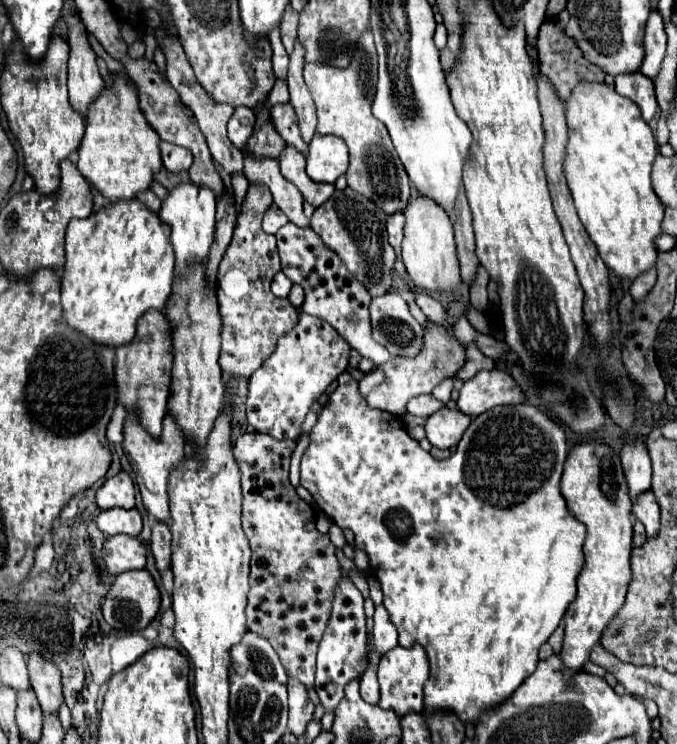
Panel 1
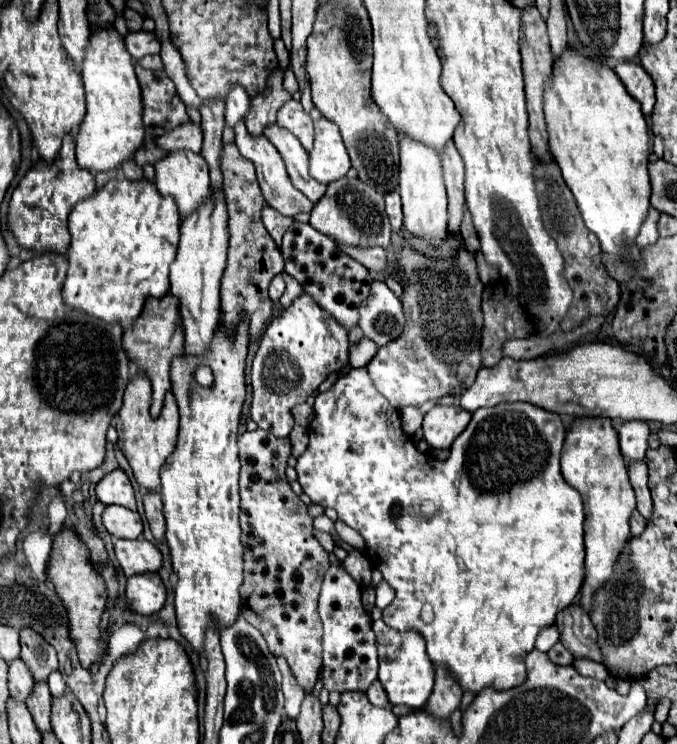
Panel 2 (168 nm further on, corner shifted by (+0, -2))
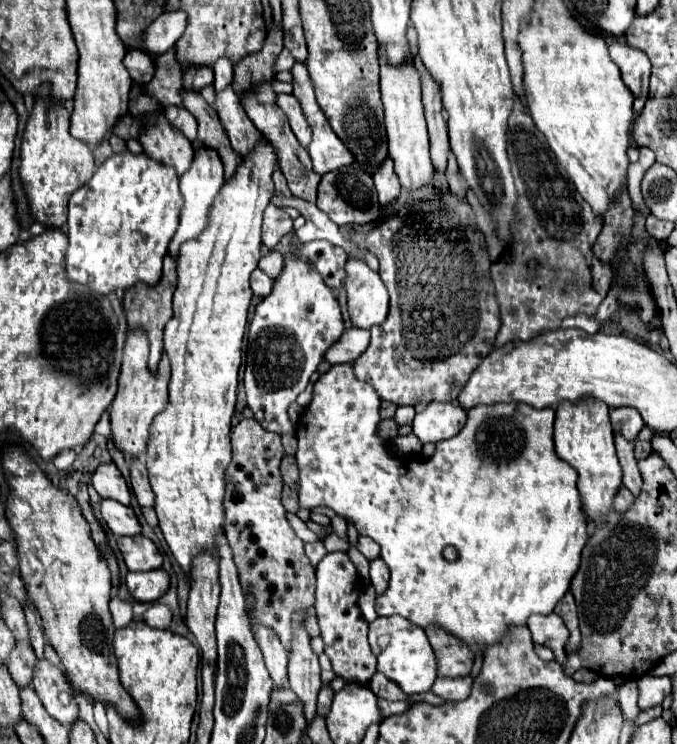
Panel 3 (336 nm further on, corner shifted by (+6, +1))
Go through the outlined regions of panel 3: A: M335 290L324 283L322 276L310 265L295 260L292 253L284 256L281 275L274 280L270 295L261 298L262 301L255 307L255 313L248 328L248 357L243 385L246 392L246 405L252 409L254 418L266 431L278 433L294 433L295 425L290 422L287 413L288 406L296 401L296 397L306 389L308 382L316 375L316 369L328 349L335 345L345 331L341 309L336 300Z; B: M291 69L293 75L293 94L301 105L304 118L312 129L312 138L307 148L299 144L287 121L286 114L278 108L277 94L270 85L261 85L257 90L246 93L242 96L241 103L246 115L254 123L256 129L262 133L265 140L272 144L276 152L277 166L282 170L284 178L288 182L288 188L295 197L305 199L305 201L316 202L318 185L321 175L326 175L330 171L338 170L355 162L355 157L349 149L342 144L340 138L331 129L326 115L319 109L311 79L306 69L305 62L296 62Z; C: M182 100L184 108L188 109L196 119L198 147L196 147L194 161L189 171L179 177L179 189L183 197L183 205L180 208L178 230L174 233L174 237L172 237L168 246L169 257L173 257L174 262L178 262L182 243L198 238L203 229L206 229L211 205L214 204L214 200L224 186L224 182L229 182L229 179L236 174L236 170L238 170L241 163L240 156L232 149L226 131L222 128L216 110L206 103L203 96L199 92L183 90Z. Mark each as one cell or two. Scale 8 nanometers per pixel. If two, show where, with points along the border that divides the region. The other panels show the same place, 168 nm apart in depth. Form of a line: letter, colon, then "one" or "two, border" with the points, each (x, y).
A: one
B: two, border (307, 148), (312, 169), (320, 175)
C: two, border (198, 145), (211, 148), (217, 154), (223, 166), (225, 181)

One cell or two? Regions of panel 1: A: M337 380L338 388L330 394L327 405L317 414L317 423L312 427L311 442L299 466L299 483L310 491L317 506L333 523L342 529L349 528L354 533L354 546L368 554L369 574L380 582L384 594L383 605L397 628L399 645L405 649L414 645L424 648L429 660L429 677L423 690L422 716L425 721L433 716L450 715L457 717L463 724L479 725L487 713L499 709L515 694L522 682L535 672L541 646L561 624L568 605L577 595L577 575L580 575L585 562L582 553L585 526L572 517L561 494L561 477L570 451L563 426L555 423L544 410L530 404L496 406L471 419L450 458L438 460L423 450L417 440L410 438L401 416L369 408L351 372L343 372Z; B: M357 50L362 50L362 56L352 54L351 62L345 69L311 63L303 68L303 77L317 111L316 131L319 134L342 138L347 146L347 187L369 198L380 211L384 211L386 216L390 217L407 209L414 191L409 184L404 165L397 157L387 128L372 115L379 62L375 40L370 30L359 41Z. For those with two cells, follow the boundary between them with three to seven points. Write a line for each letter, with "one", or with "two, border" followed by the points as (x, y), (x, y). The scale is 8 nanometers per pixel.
A: one
B: one

